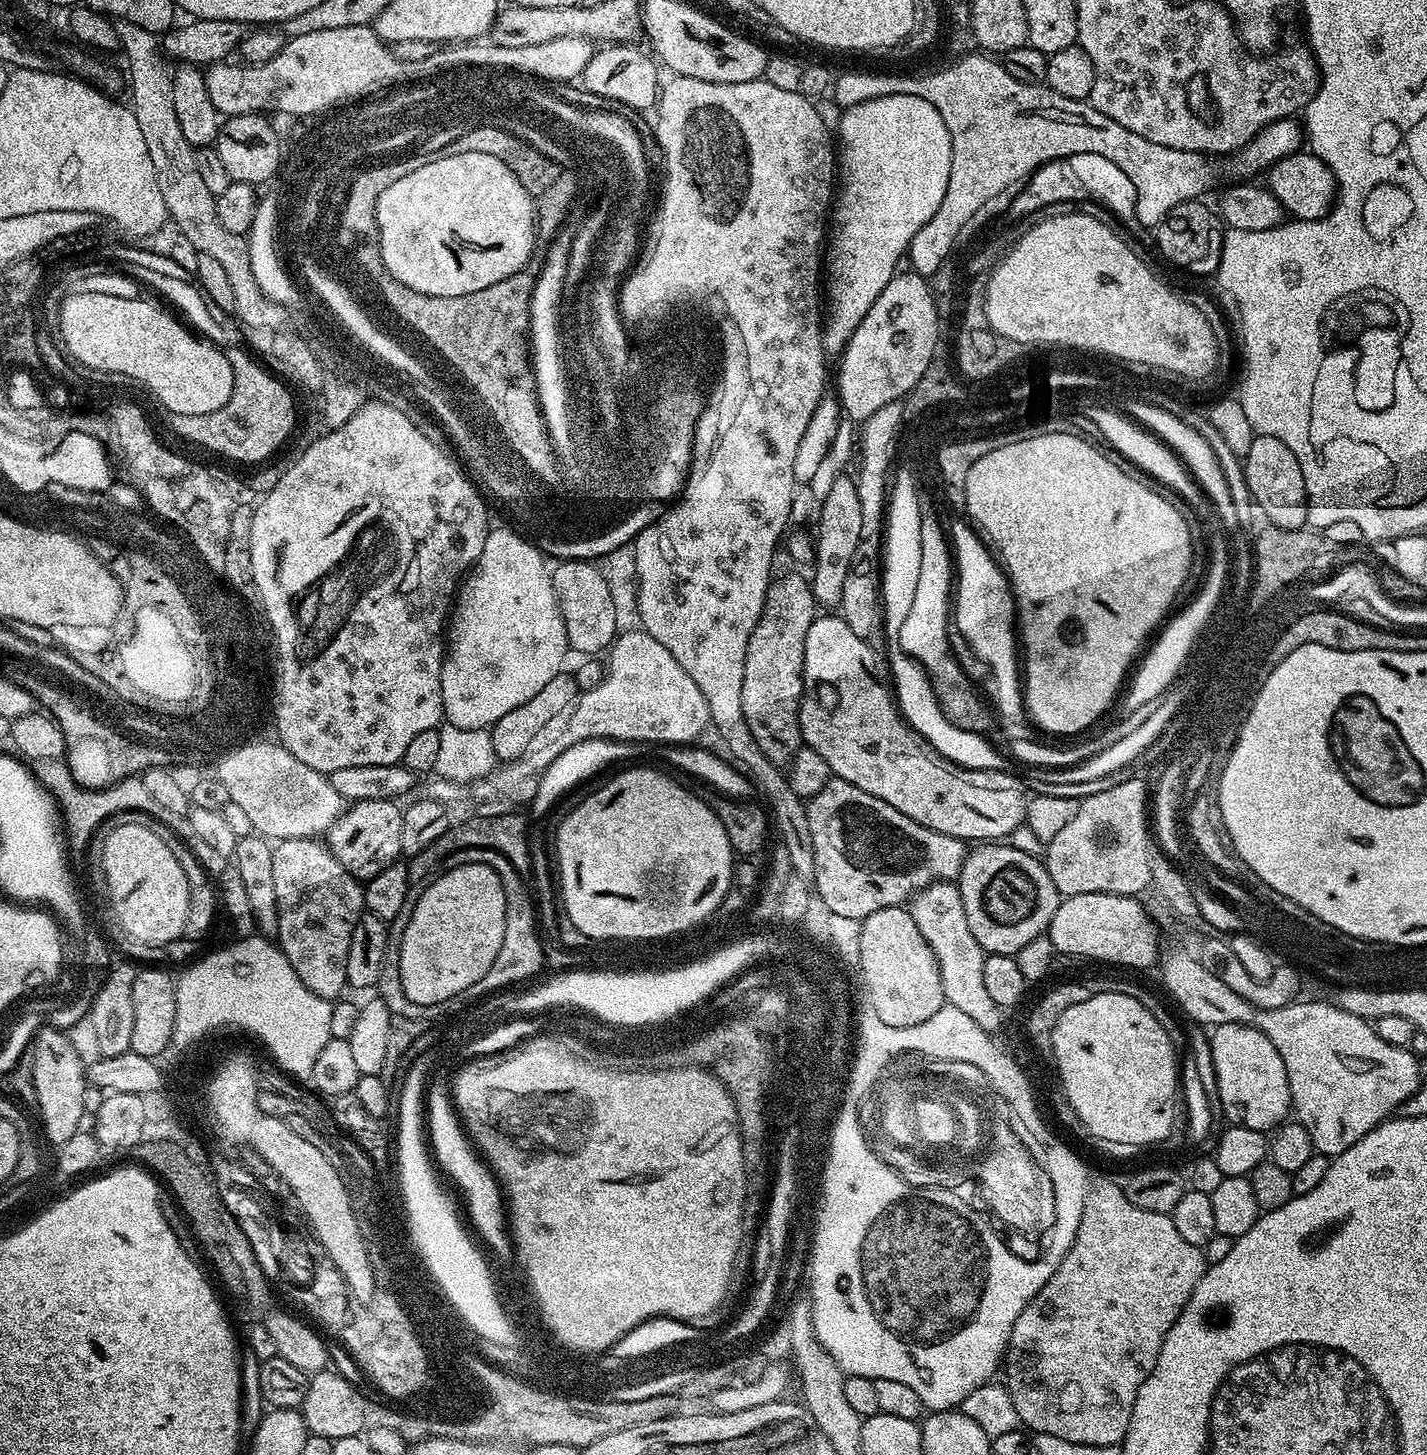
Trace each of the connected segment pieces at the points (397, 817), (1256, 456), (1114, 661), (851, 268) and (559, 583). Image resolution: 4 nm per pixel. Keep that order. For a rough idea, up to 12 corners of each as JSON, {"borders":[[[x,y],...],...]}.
{"borders":[[[357,800],[326,833],[361,882],[397,863],[402,808]],[[1257,434],[1242,458],[1252,503],[1269,525],[1308,524],[1298,458]],[[1082,438],[970,466],[1027,715],[1080,732],[1194,532]],[[909,94],[843,109],[824,350],[839,354],[950,182]],[[595,563],[551,569],[573,653],[618,635],[616,600]]]}

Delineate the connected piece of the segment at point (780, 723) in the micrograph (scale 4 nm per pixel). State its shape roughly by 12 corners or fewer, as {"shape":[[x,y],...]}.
{"shape":[[796,572],[768,585],[746,642],[742,714],[775,768],[802,746],[806,634]]}

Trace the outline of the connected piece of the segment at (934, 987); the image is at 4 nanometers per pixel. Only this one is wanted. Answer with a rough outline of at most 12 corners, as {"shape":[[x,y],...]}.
{"shape":[[904,906],[861,920],[858,971],[886,1026],[946,1001]]}

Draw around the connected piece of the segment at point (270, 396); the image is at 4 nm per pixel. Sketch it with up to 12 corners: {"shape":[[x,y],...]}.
{"shape":[[239,346],[226,406],[180,420],[189,445],[259,465],[288,440],[296,404]]}

